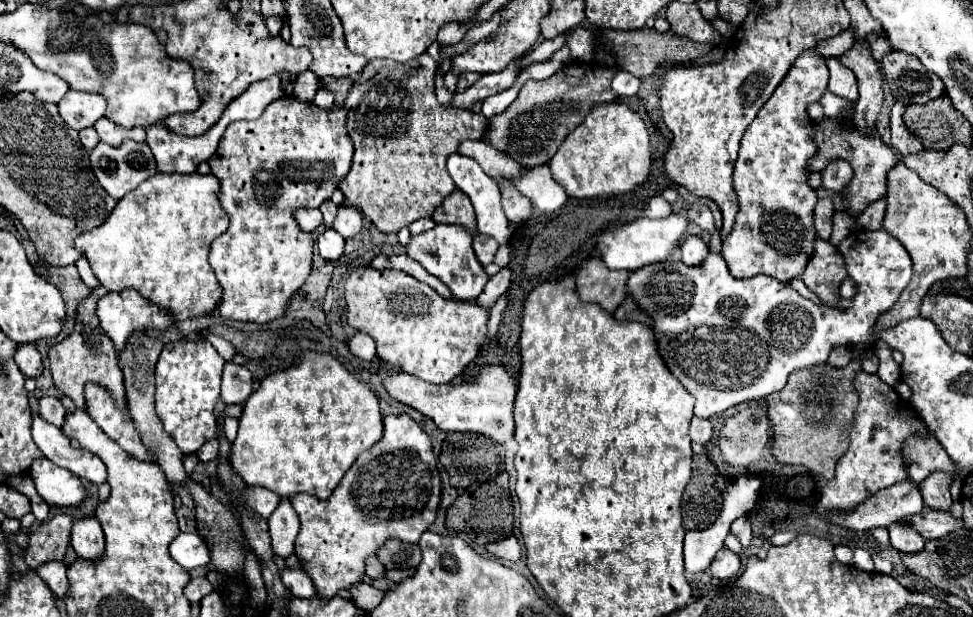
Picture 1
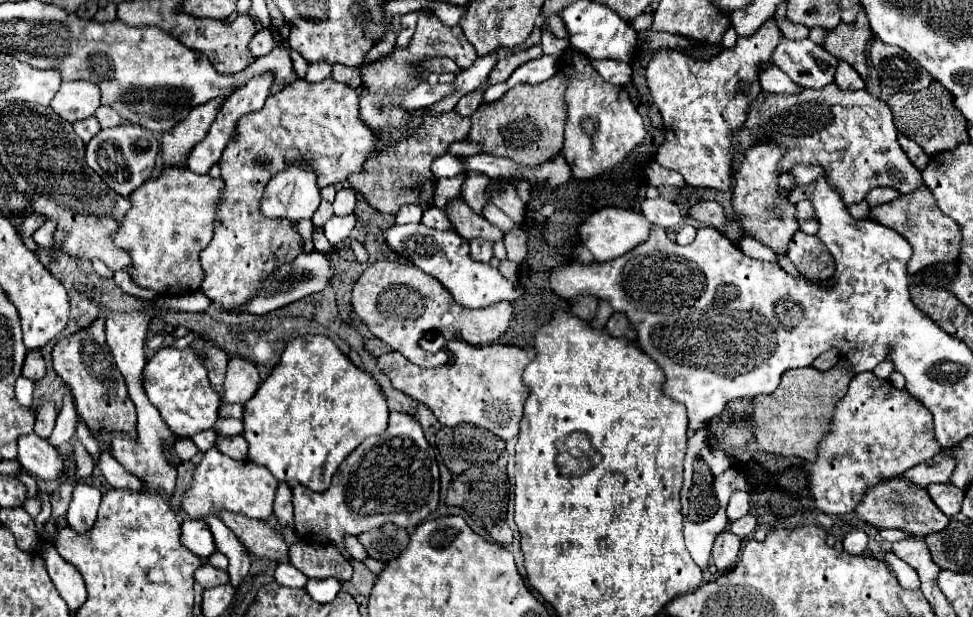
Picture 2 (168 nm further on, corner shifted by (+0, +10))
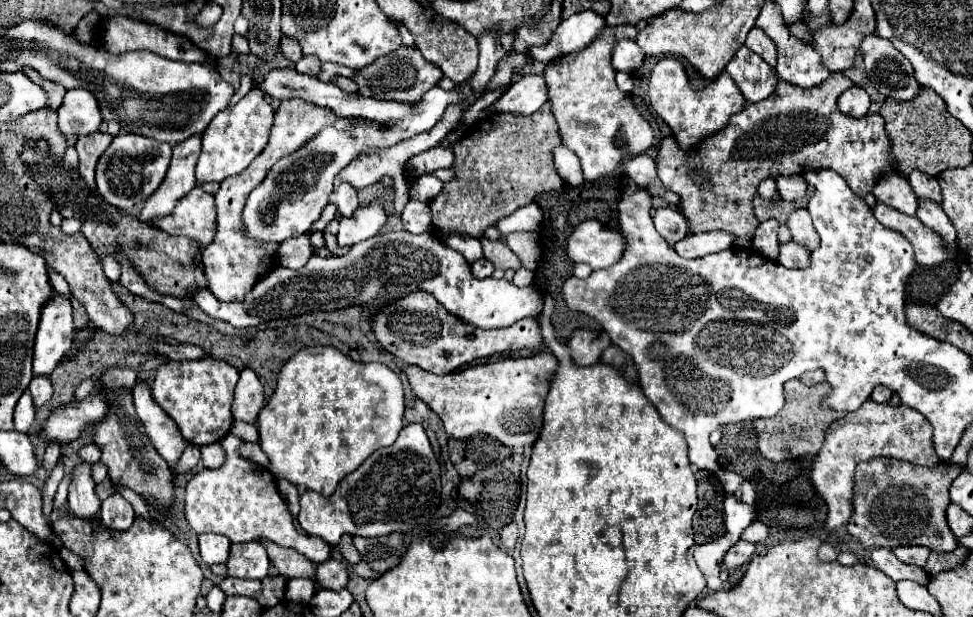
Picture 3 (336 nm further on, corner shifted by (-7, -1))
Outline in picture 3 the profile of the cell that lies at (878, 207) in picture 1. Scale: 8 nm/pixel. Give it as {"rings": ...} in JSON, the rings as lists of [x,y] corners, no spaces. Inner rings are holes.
{"rings":[[[885,171],[879,181],[873,187],[873,195],[877,197],[877,201],[887,203],[891,207],[895,207],[897,211],[905,213],[905,215],[915,215],[915,195],[913,189],[907,183],[907,177],[893,173],[893,171]]]}

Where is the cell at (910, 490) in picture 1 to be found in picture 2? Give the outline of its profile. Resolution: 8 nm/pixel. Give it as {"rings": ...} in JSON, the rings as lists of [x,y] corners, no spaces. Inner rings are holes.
{"rings":[[[942,450],[932,460],[926,460],[914,468],[910,468],[906,474],[902,474],[908,482],[912,482],[918,488],[926,488],[934,482],[950,482],[950,476],[954,472],[956,462],[946,456],[946,450]]]}

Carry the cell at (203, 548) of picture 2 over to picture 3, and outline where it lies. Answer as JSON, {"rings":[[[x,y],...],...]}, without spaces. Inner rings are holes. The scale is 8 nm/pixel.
{"rings":[[[213,533],[199,535],[199,547],[201,547],[201,559],[207,565],[227,563],[227,559],[229,559],[231,543],[223,535],[213,535]]]}

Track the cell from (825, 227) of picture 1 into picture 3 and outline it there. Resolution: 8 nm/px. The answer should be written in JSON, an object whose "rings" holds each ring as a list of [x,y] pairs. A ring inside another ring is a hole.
{"rings":[[[795,209],[787,219],[787,227],[789,227],[795,243],[803,245],[809,251],[817,249],[819,235],[817,235],[817,231],[815,231],[815,227],[811,223],[811,217],[809,217],[807,209]]]}

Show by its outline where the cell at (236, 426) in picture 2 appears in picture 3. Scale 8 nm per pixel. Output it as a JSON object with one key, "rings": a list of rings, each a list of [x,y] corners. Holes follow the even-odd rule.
{"rings":[[[229,433],[221,439],[221,445],[227,453],[227,461],[219,469],[203,469],[187,483],[185,497],[185,515],[191,529],[201,533],[219,533],[231,539],[231,543],[259,541],[267,539],[283,547],[293,547],[315,563],[323,563],[329,559],[329,545],[319,537],[299,535],[293,523],[293,517],[287,509],[287,503],[281,499],[275,489],[275,477],[263,465],[243,461],[237,449],[243,441]]]}

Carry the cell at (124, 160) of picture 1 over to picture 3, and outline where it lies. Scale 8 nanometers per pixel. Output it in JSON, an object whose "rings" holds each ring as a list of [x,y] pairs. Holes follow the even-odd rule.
{"rings":[[[121,133],[113,139],[107,151],[97,163],[97,193],[113,207],[121,211],[133,209],[137,203],[147,201],[147,197],[161,185],[171,163],[171,145],[143,135]]]}

